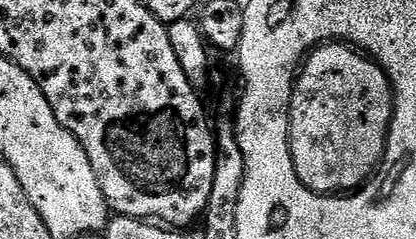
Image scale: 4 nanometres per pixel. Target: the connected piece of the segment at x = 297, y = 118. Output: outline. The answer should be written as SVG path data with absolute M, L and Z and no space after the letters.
M324 43L310 53L309 62L302 65L301 71L297 76L295 94L291 97L291 153L293 154L293 162L297 170L297 178L310 192L318 192L320 194L347 194L352 190L358 189L360 186L366 184L372 173L378 169L387 146L387 130L391 126L388 85L383 82L380 82L380 84L359 84L358 78L355 77L355 55L357 55L356 49L348 46L346 43Z

